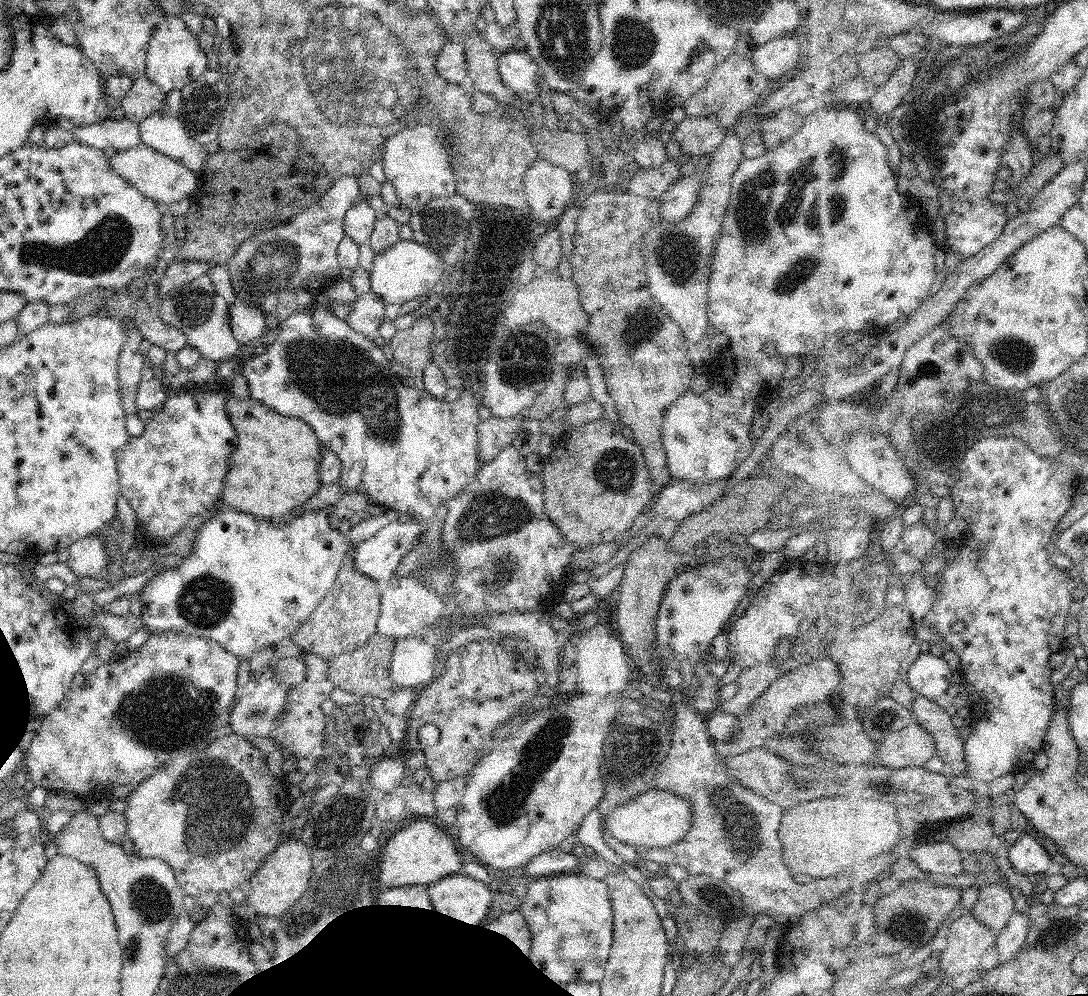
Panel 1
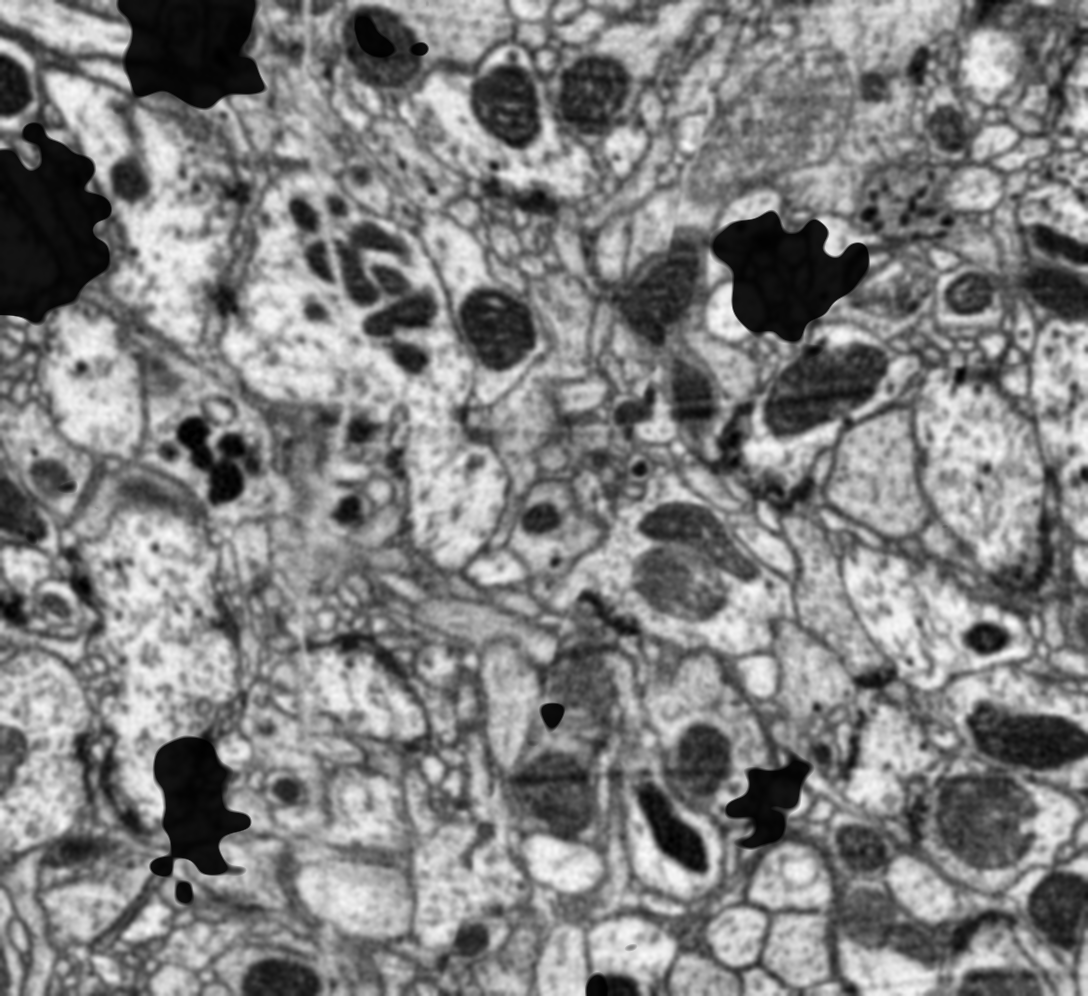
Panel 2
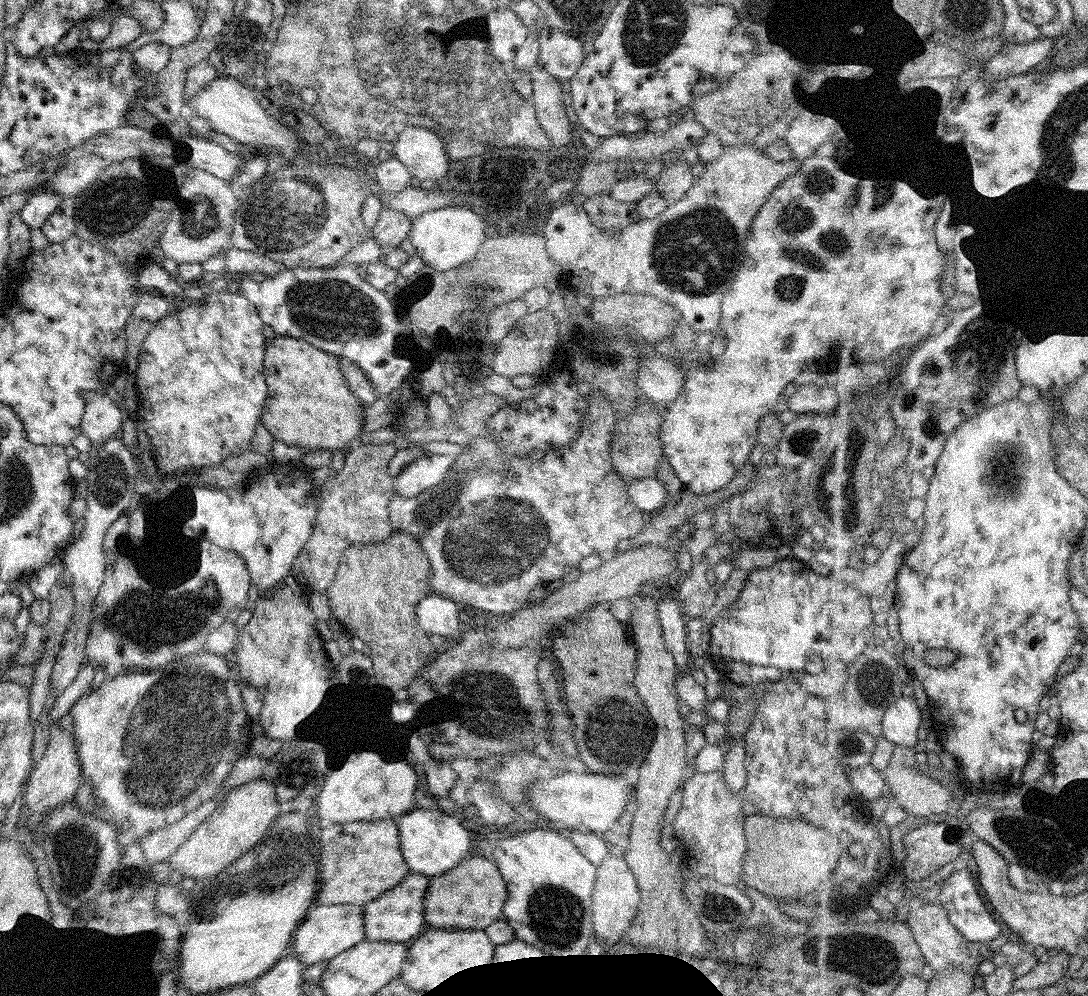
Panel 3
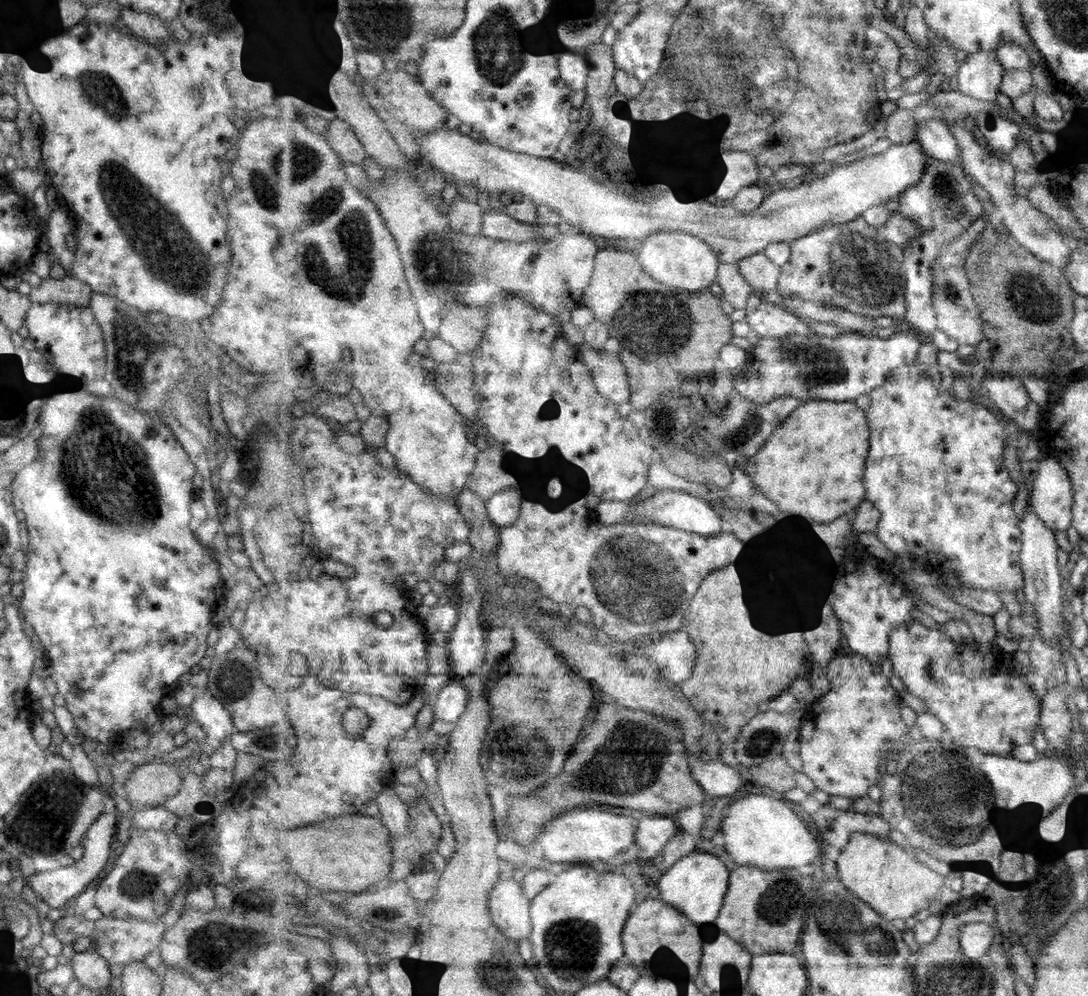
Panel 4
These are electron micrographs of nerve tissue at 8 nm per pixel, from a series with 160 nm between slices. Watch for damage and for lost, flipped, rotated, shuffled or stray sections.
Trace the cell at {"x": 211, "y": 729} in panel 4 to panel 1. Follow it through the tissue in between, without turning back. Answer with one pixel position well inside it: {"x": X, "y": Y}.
{"x": 929, "y": 677}

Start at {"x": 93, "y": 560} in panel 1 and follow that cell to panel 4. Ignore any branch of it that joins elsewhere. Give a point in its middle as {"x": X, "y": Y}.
{"x": 1052, "y": 501}

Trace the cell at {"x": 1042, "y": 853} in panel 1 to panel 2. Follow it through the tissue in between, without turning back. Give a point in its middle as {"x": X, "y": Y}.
{"x": 154, "y": 921}

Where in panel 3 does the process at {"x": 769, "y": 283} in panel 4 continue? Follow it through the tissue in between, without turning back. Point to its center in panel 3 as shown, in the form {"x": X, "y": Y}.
{"x": 391, "y": 226}

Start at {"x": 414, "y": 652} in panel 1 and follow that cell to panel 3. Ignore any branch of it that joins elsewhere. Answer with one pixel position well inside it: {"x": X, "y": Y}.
{"x": 436, "y": 615}

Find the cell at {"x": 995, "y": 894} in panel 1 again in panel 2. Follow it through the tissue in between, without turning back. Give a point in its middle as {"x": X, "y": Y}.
{"x": 173, "y": 985}

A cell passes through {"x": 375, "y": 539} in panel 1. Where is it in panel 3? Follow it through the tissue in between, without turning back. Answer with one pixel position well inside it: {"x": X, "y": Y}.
{"x": 423, "y": 472}

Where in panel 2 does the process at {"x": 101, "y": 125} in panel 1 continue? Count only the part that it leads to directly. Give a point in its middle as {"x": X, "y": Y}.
{"x": 1032, "y": 147}

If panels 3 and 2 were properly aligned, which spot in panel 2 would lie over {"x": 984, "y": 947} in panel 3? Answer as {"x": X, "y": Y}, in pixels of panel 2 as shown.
{"x": 136, "y": 957}

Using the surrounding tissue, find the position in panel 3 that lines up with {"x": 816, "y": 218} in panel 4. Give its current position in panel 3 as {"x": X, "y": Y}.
{"x": 324, "y": 177}

